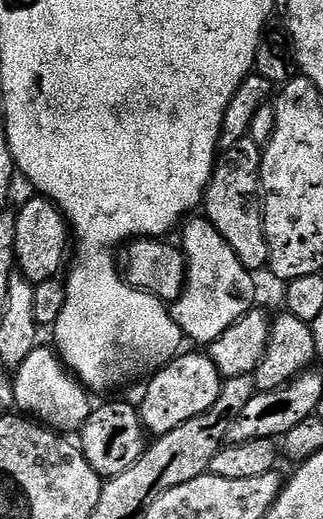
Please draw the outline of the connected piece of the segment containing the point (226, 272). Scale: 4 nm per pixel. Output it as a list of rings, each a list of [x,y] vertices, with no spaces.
[[[200,218],[201,220],[190,219],[184,225],[185,233],[179,239],[180,247],[185,253],[188,262],[188,274],[179,299],[172,305],[171,311],[173,321],[177,323],[186,337],[198,340],[201,346],[208,346],[214,340],[218,340],[236,320],[243,318],[254,307],[253,299],[257,296],[257,284],[253,281],[254,273],[243,266],[243,262],[235,254],[233,247],[215,230],[215,226],[209,219]]]

